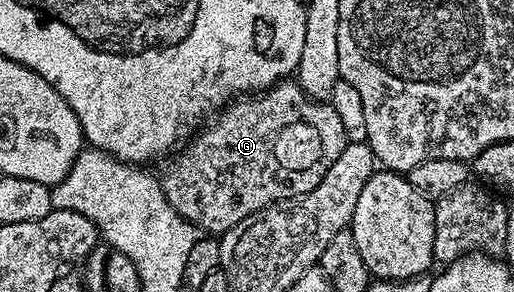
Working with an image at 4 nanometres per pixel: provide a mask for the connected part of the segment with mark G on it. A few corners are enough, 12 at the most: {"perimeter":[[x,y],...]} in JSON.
{"perimeter":[[294,79],[232,99],[164,166],[222,234],[309,194],[347,144]]}

